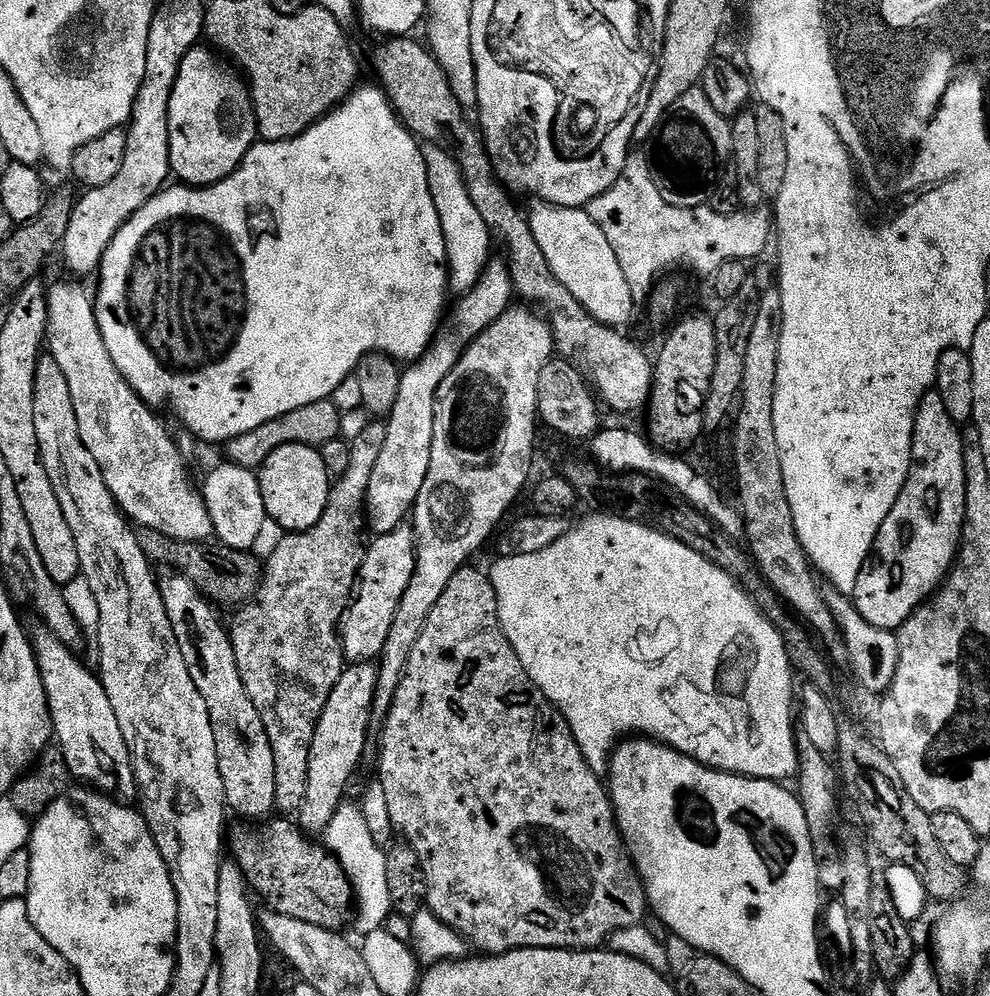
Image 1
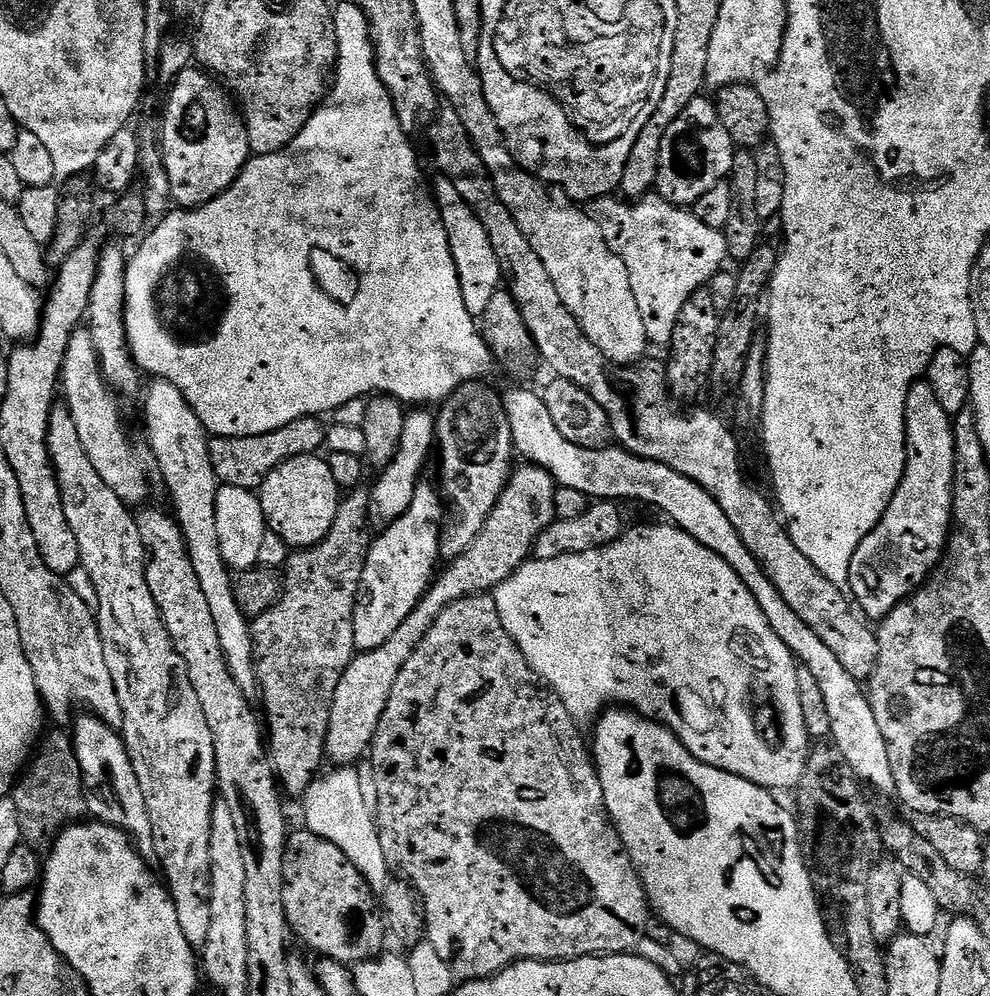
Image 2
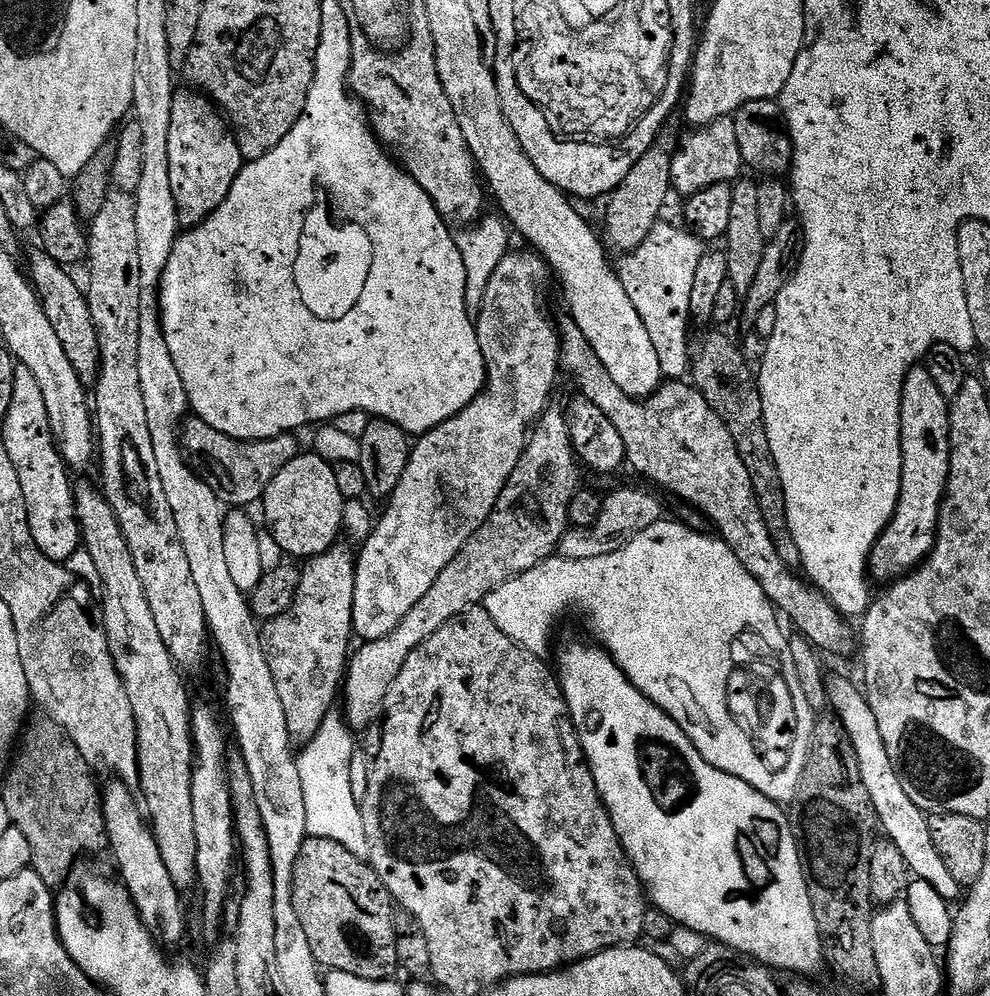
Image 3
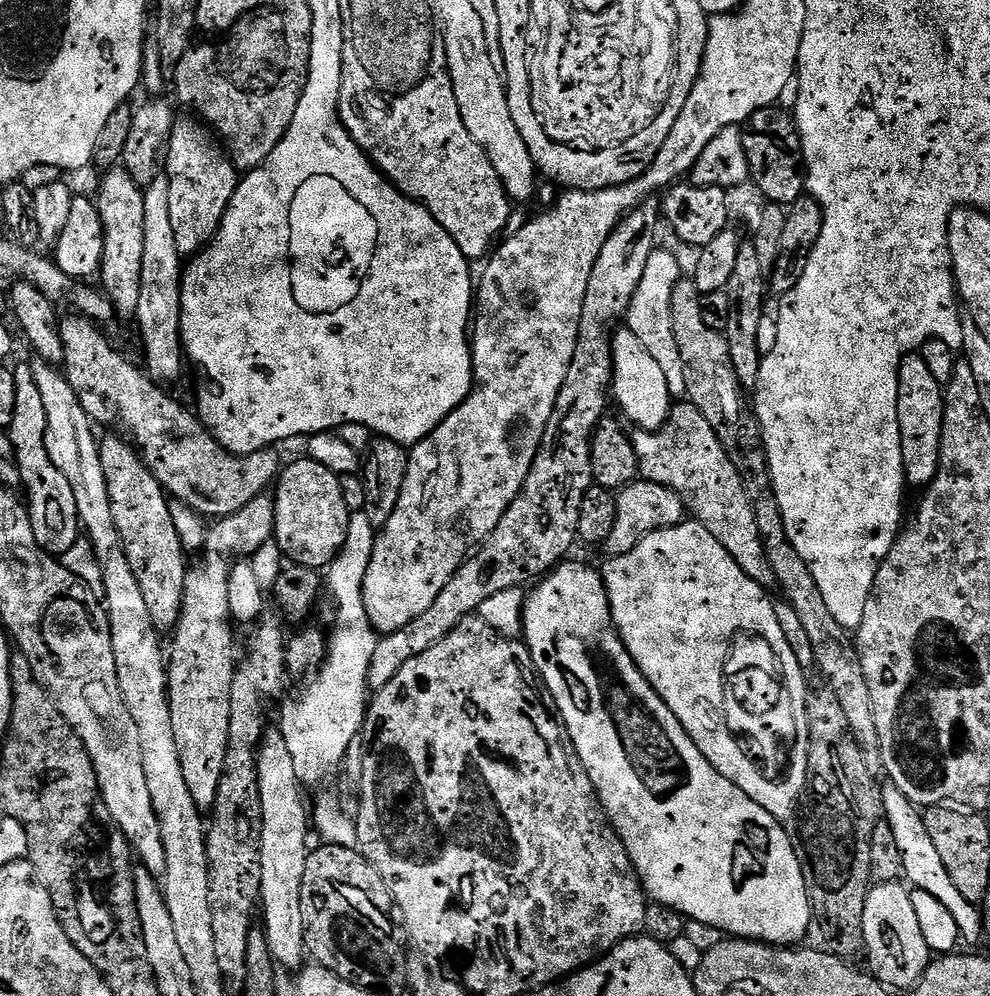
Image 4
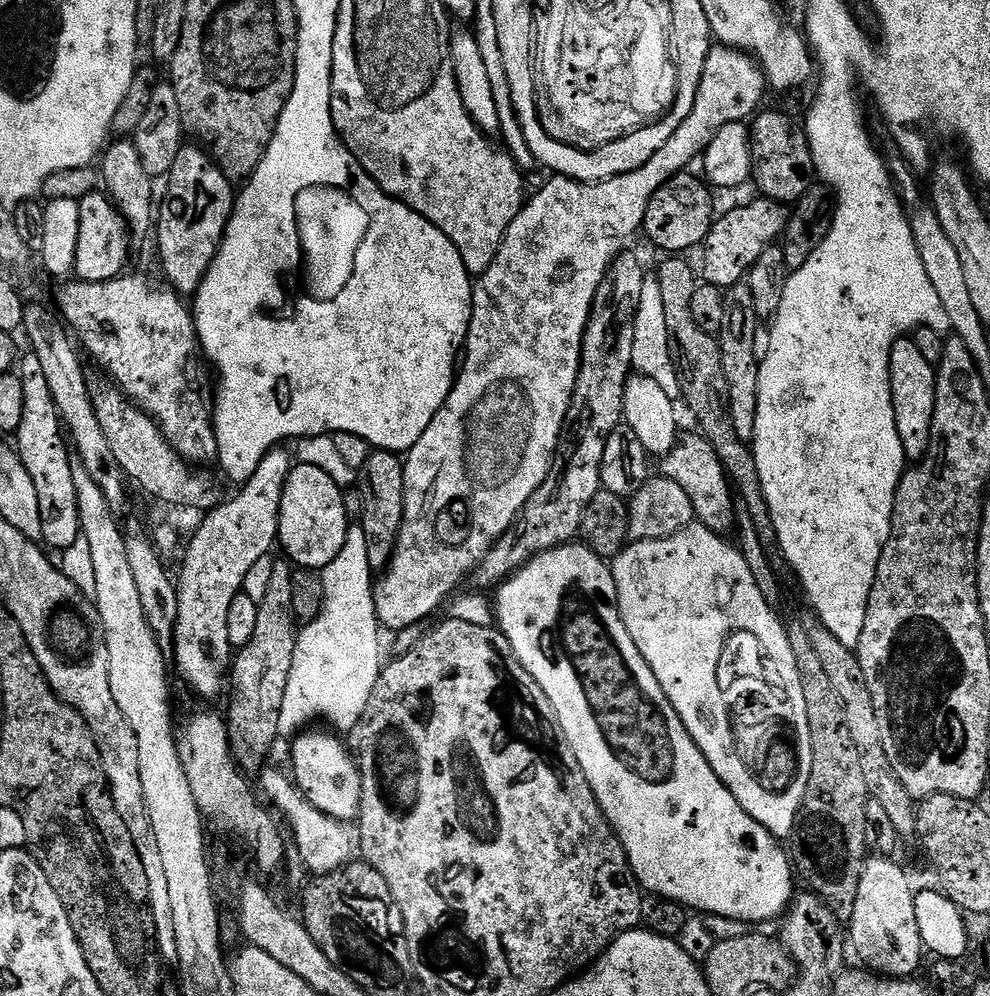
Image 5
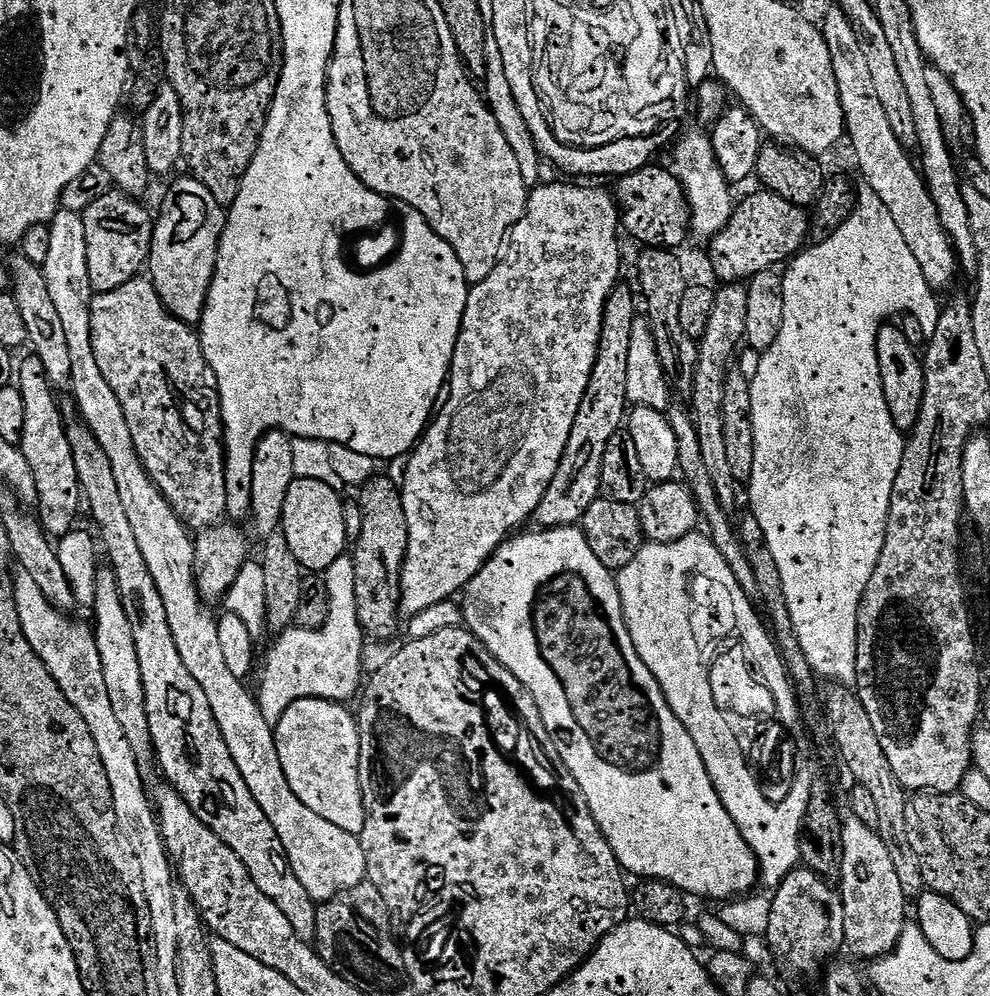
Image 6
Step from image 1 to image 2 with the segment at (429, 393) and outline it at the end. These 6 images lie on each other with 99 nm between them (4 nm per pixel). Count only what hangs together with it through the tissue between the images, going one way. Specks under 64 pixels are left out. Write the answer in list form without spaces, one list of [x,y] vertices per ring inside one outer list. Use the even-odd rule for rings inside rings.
[[[412,410],[404,417],[404,425],[402,426],[402,440],[398,442],[394,458],[389,462],[388,467],[379,473],[380,476],[376,480],[376,485],[370,488],[370,503],[368,505],[368,519],[371,527],[376,530],[389,528],[398,518],[402,518],[402,514],[406,512],[413,501],[416,493],[416,485],[421,483],[422,476],[420,471],[424,468],[424,463],[428,460],[428,455],[433,455],[434,445],[437,443],[436,438],[436,416],[428,413],[428,410]]]

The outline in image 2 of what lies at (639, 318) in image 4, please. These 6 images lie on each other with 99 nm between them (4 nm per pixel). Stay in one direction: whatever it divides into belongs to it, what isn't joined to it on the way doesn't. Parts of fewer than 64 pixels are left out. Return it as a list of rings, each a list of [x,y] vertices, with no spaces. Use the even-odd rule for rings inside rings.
[[[609,194],[587,201],[588,217],[600,227],[610,250],[622,258],[626,274],[630,274],[630,290],[634,290],[634,302],[638,302],[649,341],[653,345],[671,345],[686,298],[705,287],[725,267],[728,239],[723,231],[706,226],[692,210],[671,204],[658,194],[639,197],[635,202],[616,198]]]

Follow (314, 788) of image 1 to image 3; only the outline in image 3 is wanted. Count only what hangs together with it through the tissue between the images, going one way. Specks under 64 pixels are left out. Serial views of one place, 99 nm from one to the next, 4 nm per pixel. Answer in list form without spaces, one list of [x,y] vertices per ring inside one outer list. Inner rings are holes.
[[[545,411],[540,417],[538,427],[531,433],[520,464],[508,479],[508,485],[504,487],[492,517],[468,539],[468,545],[454,558],[454,562],[450,562],[446,570],[438,574],[438,582],[434,582],[434,586],[426,590],[426,594],[414,606],[414,610],[410,610],[410,614],[406,614],[406,618],[402,618],[402,622],[398,622],[398,626],[394,626],[394,630],[386,634],[386,638],[369,640],[361,643],[359,645],[361,648],[357,652],[355,649],[342,685],[342,704],[344,700],[342,716],[350,729],[368,728],[372,720],[379,721],[383,717],[386,694],[390,694],[390,686],[394,686],[394,678],[402,674],[402,666],[406,666],[406,658],[410,658],[410,654],[414,654],[418,646],[425,644],[431,636],[438,634],[438,630],[442,630],[442,626],[446,626],[463,612],[483,605],[486,597],[494,590],[498,590],[498,586],[510,582],[516,576],[526,574],[526,570],[534,570],[534,566],[538,566],[543,560],[557,555],[560,543],[570,530],[568,507],[582,487],[580,481],[582,468],[570,438],[567,415],[563,411],[552,411]]]

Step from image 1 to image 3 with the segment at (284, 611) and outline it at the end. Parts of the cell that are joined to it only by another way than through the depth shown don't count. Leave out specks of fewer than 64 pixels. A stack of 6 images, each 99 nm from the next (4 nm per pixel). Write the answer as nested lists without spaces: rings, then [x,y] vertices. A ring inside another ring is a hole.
[[[337,542],[333,548],[326,550],[320,556],[311,557],[305,563],[308,565],[303,565],[294,606],[290,606],[286,614],[269,620],[263,625],[264,653],[270,662],[270,674],[274,674],[274,682],[278,686],[278,698],[282,698],[286,726],[290,730],[293,741],[307,742],[315,738],[324,720],[333,711],[332,703],[335,700],[337,703],[341,695],[346,669],[350,663],[348,643],[354,640],[352,611],[354,610],[356,562],[357,557],[344,545],[344,542]]]

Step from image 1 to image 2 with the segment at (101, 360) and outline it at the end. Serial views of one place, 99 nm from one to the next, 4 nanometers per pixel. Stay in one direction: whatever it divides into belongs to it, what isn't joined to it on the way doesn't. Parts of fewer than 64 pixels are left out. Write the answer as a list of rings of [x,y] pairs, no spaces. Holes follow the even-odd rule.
[[[77,330],[72,333],[66,346],[64,367],[62,369],[62,396],[65,396],[66,407],[72,412],[74,426],[78,426],[78,438],[94,462],[94,470],[102,474],[102,482],[118,494],[129,506],[140,506],[145,503],[144,483],[148,475],[154,472],[152,449],[147,443],[135,444],[124,429],[124,416],[116,405],[113,389],[101,375],[99,354],[95,342],[88,330]]]

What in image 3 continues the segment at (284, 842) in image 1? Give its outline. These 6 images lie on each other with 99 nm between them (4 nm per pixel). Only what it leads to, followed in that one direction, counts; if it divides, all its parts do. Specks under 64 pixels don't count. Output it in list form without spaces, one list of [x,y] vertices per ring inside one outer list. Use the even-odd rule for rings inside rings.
[[[309,836],[298,854],[298,862],[294,870],[294,882],[292,883],[292,897],[294,898],[295,909],[298,910],[298,918],[301,919],[302,927],[306,930],[306,938],[310,938],[310,950],[314,954],[316,961],[320,963],[321,969],[354,974],[354,978],[366,978],[367,980],[390,980],[397,975],[395,973],[396,968],[399,969],[401,967],[400,945],[398,943],[398,929],[396,926],[398,912],[394,907],[392,896],[382,882],[382,878],[378,878],[378,874],[373,870],[371,864],[358,859],[358,857],[355,857],[354,854],[350,853],[349,850],[346,850],[346,847],[338,842]]]

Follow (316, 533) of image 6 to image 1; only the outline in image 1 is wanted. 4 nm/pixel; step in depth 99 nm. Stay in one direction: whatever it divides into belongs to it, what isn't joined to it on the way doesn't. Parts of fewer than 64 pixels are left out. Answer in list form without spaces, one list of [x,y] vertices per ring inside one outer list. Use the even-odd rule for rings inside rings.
[[[305,444],[280,446],[259,468],[258,475],[268,519],[278,522],[285,533],[306,532],[324,517],[334,480],[319,447],[311,448]]]

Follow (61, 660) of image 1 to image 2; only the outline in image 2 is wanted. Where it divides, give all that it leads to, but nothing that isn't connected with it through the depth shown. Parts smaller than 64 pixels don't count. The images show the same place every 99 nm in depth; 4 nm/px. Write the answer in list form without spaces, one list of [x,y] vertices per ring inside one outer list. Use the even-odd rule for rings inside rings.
[[[80,715],[75,717],[71,725],[73,728],[70,728],[70,735],[84,779],[84,800],[88,803],[88,812],[96,815],[93,817],[99,823],[109,824],[127,832],[141,853],[154,853],[146,798],[142,795],[142,786],[138,786],[138,774],[134,774],[134,766],[128,747],[124,745],[123,735],[99,716]]]

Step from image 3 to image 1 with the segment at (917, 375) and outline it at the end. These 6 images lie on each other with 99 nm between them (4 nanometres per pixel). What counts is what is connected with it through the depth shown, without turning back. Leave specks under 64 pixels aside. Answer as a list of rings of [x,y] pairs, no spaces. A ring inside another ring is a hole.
[[[933,390],[924,395],[920,409],[916,412],[916,425],[912,435],[912,471],[908,474],[908,485],[892,513],[880,527],[875,555],[880,555],[876,568],[869,567],[856,584],[854,603],[858,614],[887,632],[896,632],[904,627],[912,613],[921,607],[948,579],[958,560],[958,553],[964,539],[964,520],[968,510],[968,474],[964,465],[966,443],[960,433],[961,425],[950,418],[942,402],[939,391]]]

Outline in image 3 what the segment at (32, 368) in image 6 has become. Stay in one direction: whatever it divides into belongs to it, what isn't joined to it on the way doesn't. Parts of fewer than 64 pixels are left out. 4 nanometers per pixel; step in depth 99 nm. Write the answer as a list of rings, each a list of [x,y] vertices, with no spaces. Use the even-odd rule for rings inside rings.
[[[22,366],[17,367],[14,378],[14,398],[10,398],[10,410],[2,421],[4,436],[2,442],[6,446],[6,454],[10,454],[10,462],[14,462],[14,470],[18,470],[18,482],[22,482],[22,498],[26,498],[26,510],[30,522],[30,534],[34,534],[34,542],[46,558],[57,562],[67,562],[82,547],[80,523],[76,517],[76,493],[74,480],[71,480],[70,469],[60,457],[60,451],[50,430],[50,418],[46,414],[46,402],[42,399],[42,390],[34,374]]]

